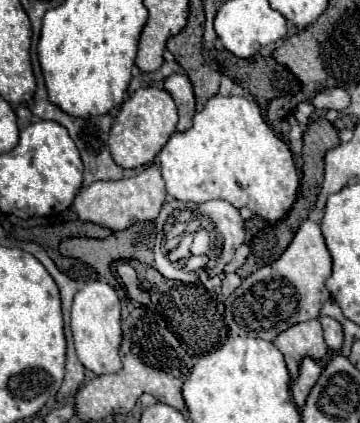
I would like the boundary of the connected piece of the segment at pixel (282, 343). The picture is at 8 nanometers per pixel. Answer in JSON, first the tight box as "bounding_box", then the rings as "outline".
{"bounding_box":[274,319,328,379],"outline":[[[310,319],[288,327],[274,339],[274,345],[282,351],[292,379],[296,379],[304,357],[312,357],[320,361],[328,353],[328,345],[324,343],[324,335],[318,319]]]}

